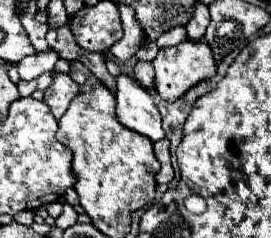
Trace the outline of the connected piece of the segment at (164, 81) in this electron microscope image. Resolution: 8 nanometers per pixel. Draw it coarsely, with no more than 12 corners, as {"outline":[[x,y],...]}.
{"outline":[[204,41],[158,51],[154,89],[176,101],[216,75]]}

